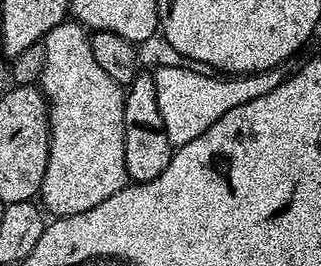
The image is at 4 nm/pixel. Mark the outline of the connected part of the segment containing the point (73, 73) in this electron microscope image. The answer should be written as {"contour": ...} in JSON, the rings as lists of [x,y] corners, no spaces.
{"contour":[[[66,20],[51,28],[43,39],[47,58],[39,89],[47,103],[49,163],[43,172],[39,202],[53,218],[87,212],[129,182],[123,160],[125,90],[99,68],[91,53],[90,37],[80,22]]]}

